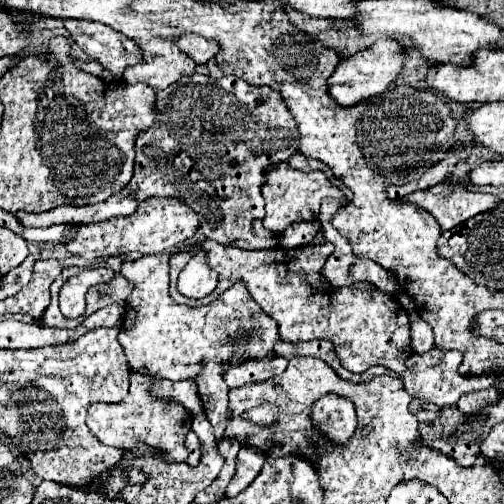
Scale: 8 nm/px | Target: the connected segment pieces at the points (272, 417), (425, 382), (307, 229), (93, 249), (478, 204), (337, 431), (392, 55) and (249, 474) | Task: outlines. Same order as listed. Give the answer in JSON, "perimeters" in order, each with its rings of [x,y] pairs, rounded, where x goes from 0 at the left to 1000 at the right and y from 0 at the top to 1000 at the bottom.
{"perimeters":[[[[524,800],[500,812],[484,827],[512,847],[540,847],[552,831],[552,808],[538,800]]],[[[857,692],[837,704],[817,704],[806,712],[806,736],[798,740],[802,768],[817,788],[841,792],[861,804],[905,804],[917,780],[933,776],[952,776],[968,772],[980,764],[980,744],[948,744],[948,748],[921,748],[909,740],[909,728],[917,720],[917,700],[913,696],[877,696],[877,692]]],[[[631,435],[579,442],[571,454],[560,458],[560,466],[556,466],[556,486],[567,490],[567,494],[599,490],[599,486],[615,482],[631,458],[635,458],[635,438],[631,438]]],[[[298,391],[282,399],[262,427],[250,431],[222,431],[214,438],[159,446],[151,466],[131,482],[131,498],[167,514],[194,514],[194,510],[222,510],[222,506],[254,506],[254,502],[329,502],[365,478],[381,474],[393,450],[401,446],[401,431],[369,403],[345,391]]],[[[909,355],[881,359],[857,375],[825,379],[794,395],[798,403],[821,403],[865,431],[881,458],[917,446],[948,423],[964,423],[984,415],[996,399],[980,387],[944,383],[929,371],[913,367]]],[[[647,784],[619,808],[623,843],[663,879],[683,879],[706,851],[706,815],[698,800],[671,784]]],[[[754,73],[738,93],[726,93],[722,101],[710,101],[679,117],[663,149],[651,157],[651,181],[659,196],[671,200],[679,212],[698,212],[702,204],[714,204],[718,196],[762,185],[802,137],[802,121],[806,121],[802,93],[782,73]]],[[[480,887],[472,899],[468,942],[448,966],[448,986],[468,986],[472,978],[480,978],[516,938],[520,923],[524,923],[524,903],[516,903],[516,895],[500,895],[500,887]]]]}

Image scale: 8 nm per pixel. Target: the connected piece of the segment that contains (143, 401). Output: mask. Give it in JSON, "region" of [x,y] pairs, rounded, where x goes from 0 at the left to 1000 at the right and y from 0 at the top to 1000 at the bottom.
{"region":[[[258,740],[258,780],[246,800],[206,804],[187,800],[175,812],[175,847],[206,879],[234,887],[242,895],[270,895],[270,879],[286,879],[329,903],[333,919],[365,919],[373,911],[373,891],[365,867],[381,847],[381,823],[349,796],[317,792],[302,784],[302,748]]]}

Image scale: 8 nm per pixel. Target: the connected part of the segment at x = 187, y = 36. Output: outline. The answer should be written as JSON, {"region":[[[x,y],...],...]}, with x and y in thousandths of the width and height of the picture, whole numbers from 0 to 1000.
{"region":[[[365,65],[349,73],[349,89],[373,105],[389,125],[409,125],[433,105],[433,81],[429,77],[405,77],[389,65]]]}

